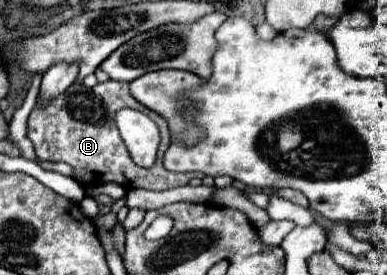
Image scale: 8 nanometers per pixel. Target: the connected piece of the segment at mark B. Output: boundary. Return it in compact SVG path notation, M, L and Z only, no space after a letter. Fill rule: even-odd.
M108 80L104 84L96 84L94 88L86 88L84 84L74 82L64 94L56 96L50 102L42 102L38 98L28 118L28 138L32 140L36 156L40 160L58 160L58 162L70 164L74 170L72 178L80 182L82 186L98 186L106 182L116 182L124 188L168 190L168 188L188 184L190 178L202 178L202 174L196 174L196 172L176 174L176 172L168 172L162 166L162 154L170 142L168 122L160 114L156 114L154 110L146 108L136 98L132 98L128 90L128 82ZM122 108L134 108L134 110L146 112L146 116L158 124L162 140L160 140L156 164L152 168L140 168L130 160L114 120L116 110L122 110Z

